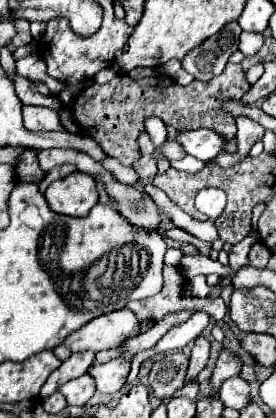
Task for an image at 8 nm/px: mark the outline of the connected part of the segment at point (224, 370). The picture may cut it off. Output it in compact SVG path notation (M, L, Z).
M222 350L218 362L216 362L216 368L212 372L212 386L214 386L214 392L220 390L220 384L222 380L226 380L228 376L238 376L240 374L240 358L232 356L228 350Z

